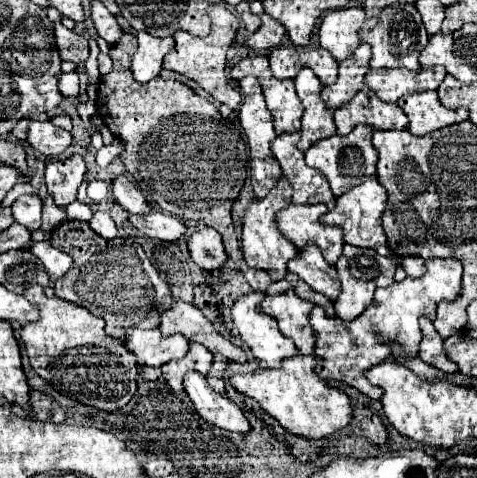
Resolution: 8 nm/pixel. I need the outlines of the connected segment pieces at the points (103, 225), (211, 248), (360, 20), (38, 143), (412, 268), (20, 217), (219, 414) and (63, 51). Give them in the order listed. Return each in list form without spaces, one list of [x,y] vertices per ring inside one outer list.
[[[95,210],[93,218],[89,220],[89,226],[103,238],[115,238],[117,236],[117,228],[115,222],[111,220],[107,210]]]
[[[201,228],[193,232],[187,246],[189,246],[193,262],[199,268],[215,270],[215,268],[221,268],[223,262],[227,260],[223,242],[221,242],[221,234],[213,228]]]
[[[339,8],[325,12],[319,26],[319,44],[341,62],[359,46],[359,30],[373,28],[377,18],[367,18],[363,8]]]
[[[33,120],[29,124],[29,138],[27,142],[45,156],[57,156],[71,144],[71,134],[59,126],[55,126],[51,120]]]
[[[419,256],[401,258],[401,266],[405,268],[407,276],[421,276],[423,274],[423,258],[419,258]]]
[[[37,194],[19,196],[11,206],[15,222],[19,222],[25,228],[29,228],[31,232],[35,232],[41,226],[41,204],[43,202]]]
[[[189,372],[185,374],[183,378],[183,388],[189,396],[189,400],[193,402],[197,414],[217,426],[217,428],[225,428],[225,430],[231,430],[231,432],[249,432],[249,422],[243,414],[243,410],[233,402],[229,400],[227,396],[215,392],[203,374],[197,374],[197,372]]]
[[[55,22],[55,42],[57,42],[59,56],[63,60],[69,60],[77,66],[83,66],[87,62],[87,58],[89,58],[87,38],[65,28],[61,22]]]

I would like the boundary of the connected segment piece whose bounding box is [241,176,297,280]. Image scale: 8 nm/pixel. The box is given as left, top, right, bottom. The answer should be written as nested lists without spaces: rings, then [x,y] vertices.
[[[281,176],[277,180],[277,186],[273,186],[273,190],[269,190],[269,194],[261,200],[253,200],[247,208],[245,208],[245,216],[243,216],[243,234],[241,234],[241,246],[243,246],[243,256],[245,262],[251,268],[261,268],[267,270],[271,280],[281,280],[287,272],[287,262],[291,258],[297,256],[297,248],[293,246],[293,242],[289,242],[275,224],[275,212],[289,206],[291,202],[291,186],[289,180],[285,176]]]

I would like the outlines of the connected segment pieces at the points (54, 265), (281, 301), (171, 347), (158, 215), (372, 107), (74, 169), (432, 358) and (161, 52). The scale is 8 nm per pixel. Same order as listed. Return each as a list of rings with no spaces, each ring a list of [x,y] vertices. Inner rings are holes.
[[[47,240],[33,242],[31,252],[33,252],[37,258],[41,258],[43,266],[45,266],[45,272],[49,274],[51,284],[53,284],[55,280],[59,280],[59,278],[71,268],[71,262],[73,262],[71,256],[67,256],[65,252],[53,248],[51,242],[47,242]]]
[[[293,290],[265,296],[261,302],[261,310],[279,322],[281,334],[295,342],[299,354],[313,354],[315,338],[309,326],[309,312],[313,310],[313,306],[315,304],[297,298]]]
[[[127,328],[125,348],[137,356],[139,364],[163,366],[169,360],[185,356],[187,340],[181,334],[163,338],[159,328],[151,328],[151,330]]]
[[[151,210],[147,216],[129,216],[131,224],[145,236],[149,238],[157,238],[157,240],[165,240],[165,242],[175,242],[179,238],[185,236],[187,226],[175,218],[175,216],[167,216],[161,210]]]
[[[363,88],[361,94],[353,96],[353,102],[333,112],[337,134],[349,134],[353,126],[367,124],[375,130],[405,130],[409,120],[407,114],[395,102],[381,102],[373,90]]]
[[[73,154],[69,158],[47,164],[45,182],[57,206],[63,208],[77,200],[77,192],[83,182],[85,170],[87,168],[85,168],[85,160],[81,154]]]
[[[421,316],[419,324],[421,324],[421,332],[423,332],[423,340],[419,344],[419,358],[443,372],[455,372],[457,364],[449,362],[449,358],[443,350],[443,338],[437,334],[433,322]]]
[[[137,32],[139,48],[131,62],[131,72],[137,82],[149,82],[161,72],[161,62],[173,50],[173,38],[153,38],[151,34]]]

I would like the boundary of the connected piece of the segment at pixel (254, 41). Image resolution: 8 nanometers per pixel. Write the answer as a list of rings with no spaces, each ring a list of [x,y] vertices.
[[[261,14],[261,26],[257,32],[253,32],[247,38],[247,46],[255,50],[273,48],[273,46],[279,46],[283,34],[285,34],[285,28],[275,18],[271,18],[269,14]]]

